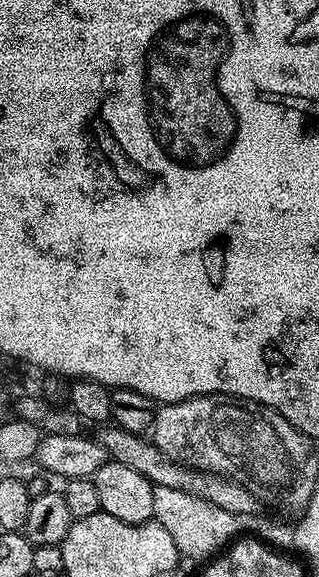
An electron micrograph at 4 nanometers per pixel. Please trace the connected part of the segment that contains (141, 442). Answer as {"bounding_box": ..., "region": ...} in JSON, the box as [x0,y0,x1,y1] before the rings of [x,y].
{"bounding_box":[96,424,258,514],"region":[[[115,424],[107,425],[99,430],[102,431],[97,432],[96,439],[113,461],[125,464],[136,472],[142,472],[155,485],[189,492],[222,508],[222,510],[226,510],[226,512],[253,514],[257,511],[258,500],[256,496],[240,483],[223,475],[195,470],[192,467],[174,462],[143,435],[126,432],[125,429]]]}

